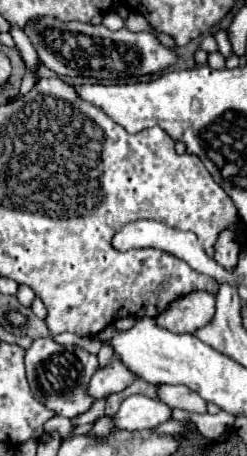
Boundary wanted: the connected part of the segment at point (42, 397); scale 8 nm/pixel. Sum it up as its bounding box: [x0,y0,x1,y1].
[25,338,99,418]

